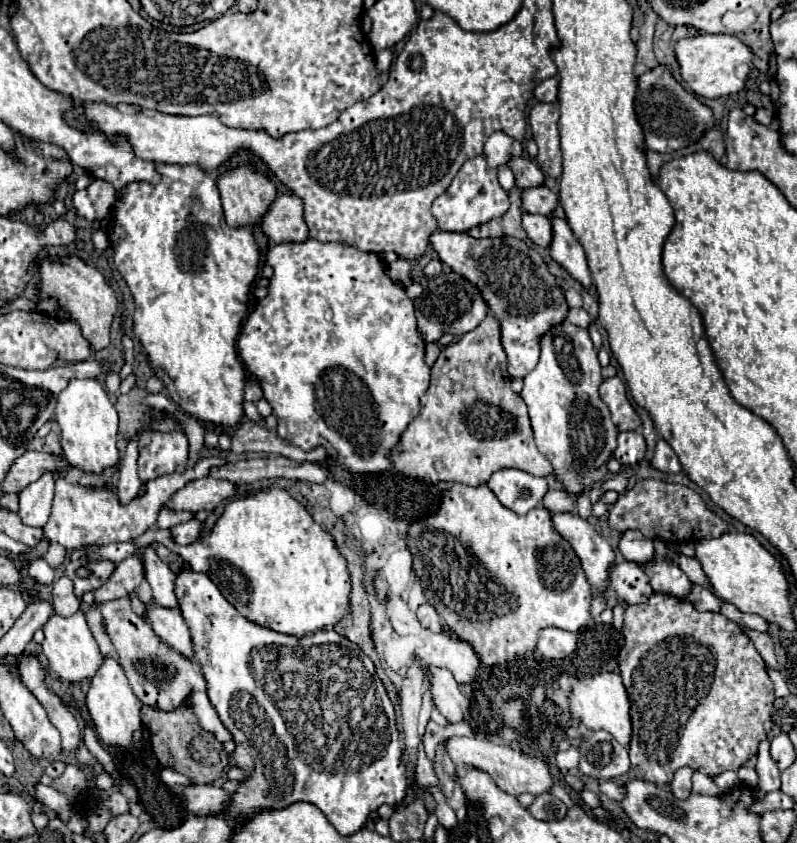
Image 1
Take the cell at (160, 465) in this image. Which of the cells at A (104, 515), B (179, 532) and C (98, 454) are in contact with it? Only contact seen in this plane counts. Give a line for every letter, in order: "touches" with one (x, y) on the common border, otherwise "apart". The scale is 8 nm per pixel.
A: touches (165, 473)
B: apart
C: apart

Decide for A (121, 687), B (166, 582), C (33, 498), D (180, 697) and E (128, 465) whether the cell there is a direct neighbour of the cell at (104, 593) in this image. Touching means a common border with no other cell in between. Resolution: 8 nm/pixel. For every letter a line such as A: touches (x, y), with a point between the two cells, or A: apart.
A: apart
B: touches (143, 563)
C: apart
D: touches (112, 599)
E: apart

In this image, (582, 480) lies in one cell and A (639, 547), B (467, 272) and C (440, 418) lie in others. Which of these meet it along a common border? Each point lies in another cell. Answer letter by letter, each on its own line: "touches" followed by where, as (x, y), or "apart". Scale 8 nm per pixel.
A: apart
B: touches (540, 346)
C: touches (533, 436)

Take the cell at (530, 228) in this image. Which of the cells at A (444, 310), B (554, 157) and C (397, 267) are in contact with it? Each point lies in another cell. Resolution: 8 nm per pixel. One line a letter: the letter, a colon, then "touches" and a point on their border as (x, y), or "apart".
A: apart
B: apart
C: apart

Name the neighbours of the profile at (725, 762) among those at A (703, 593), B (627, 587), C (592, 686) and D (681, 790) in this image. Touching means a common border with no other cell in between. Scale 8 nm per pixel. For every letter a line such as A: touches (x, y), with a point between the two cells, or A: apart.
A: touches (701, 610)
B: touches (642, 602)
C: touches (629, 706)
D: touches (679, 769)

